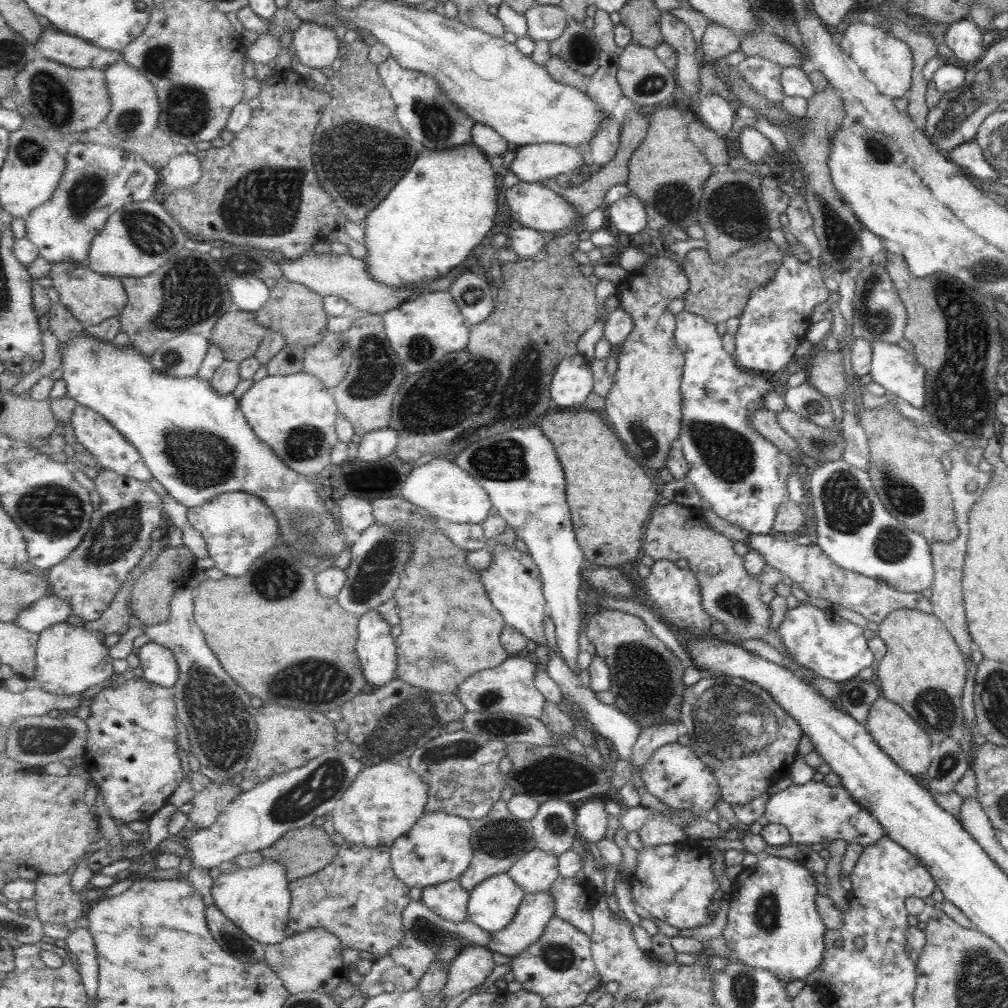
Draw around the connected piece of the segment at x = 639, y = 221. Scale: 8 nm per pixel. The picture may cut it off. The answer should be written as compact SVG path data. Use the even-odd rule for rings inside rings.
M633 194L608 204L608 216L609 224L627 235L639 234L649 227L645 203Z

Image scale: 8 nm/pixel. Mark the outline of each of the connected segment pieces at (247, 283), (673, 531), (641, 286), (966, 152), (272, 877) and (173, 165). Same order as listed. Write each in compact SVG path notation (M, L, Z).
M255 276L235 277L229 284L234 301L241 310L261 310L270 299L270 288L261 278Z
M670 502L665 506L659 506L655 508L655 512L652 512L651 522L647 526L647 538L644 545L644 554L649 555L653 561L657 560L687 560L688 568L691 568L691 572L698 578L698 584L700 585L700 592L702 594L702 604L707 613L710 614L711 620L723 624L723 628L727 630L727 634L731 634L731 638L737 638L737 640L751 640L751 638L757 638L765 644L769 644L773 650L777 650L783 658L789 658L797 668L801 668L801 665L787 653L787 649L783 647L783 641L779 638L777 630L771 632L769 630L769 609L767 605L763 604L759 599L759 585L757 577L751 575L741 566L741 556L737 556L733 550L731 550L731 542L717 534L715 530L707 528L707 524L703 522L703 518L699 516L697 510L693 510L693 506L689 507L679 503Z
M661 248L660 253L651 255L643 265L629 272L629 277L617 287L619 305L633 318L635 327L623 346L619 347L619 369L613 375L614 385L610 396L606 397L604 410L612 428L619 432L619 436L623 436L623 442L627 444L631 456L635 456L641 464L649 468L667 468L669 452L682 435L682 383L686 367L686 355L675 338L677 316L671 312L670 304L673 300L684 298L690 290L690 280L683 271L680 260Z
M974 140L957 144L956 148L947 154L947 157L978 184L983 185L991 180L997 180L999 176L998 172L984 160L982 152Z
M264 857L262 864L241 867L228 874L220 874L211 887L214 905L217 906L240 930L263 945L283 943L287 937L285 927L290 919L293 898L288 880L288 869L275 859Z
M187 152L175 155L159 172L162 179L161 186L165 192L189 188L197 184L203 176L201 161L196 154Z

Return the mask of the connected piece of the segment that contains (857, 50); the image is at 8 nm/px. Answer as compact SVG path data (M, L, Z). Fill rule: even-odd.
M855 22L843 27L843 36L840 50L863 72L863 76L874 84L879 94L901 98L911 86L911 72L913 72L913 60L911 52L905 42L902 42L890 32L887 33L878 25L870 26L866 23Z

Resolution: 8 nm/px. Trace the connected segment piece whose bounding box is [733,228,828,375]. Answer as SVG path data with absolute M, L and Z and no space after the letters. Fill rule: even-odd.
M782 228L768 229L766 237L775 243L775 247L783 249L785 256L771 279L751 291L733 335L733 354L740 367L769 375L791 362L795 348L804 340L810 326L813 306L826 300L828 290L823 283L821 267L809 266L787 254Z

